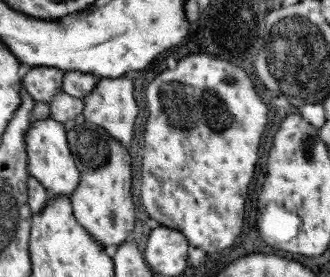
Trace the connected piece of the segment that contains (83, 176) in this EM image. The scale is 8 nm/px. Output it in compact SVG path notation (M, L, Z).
M82 121L82 124L75 123L69 135L70 153L74 158L74 165L78 168L79 180L76 190L69 195L71 212L74 219L95 239L103 248L108 245L118 247L122 242L129 239L134 225L134 206L130 200L130 157L126 148L119 144L118 140L111 138L102 127L95 123Z

